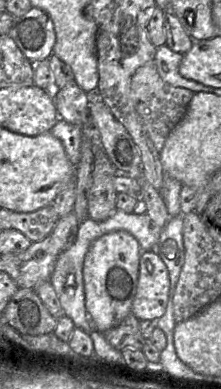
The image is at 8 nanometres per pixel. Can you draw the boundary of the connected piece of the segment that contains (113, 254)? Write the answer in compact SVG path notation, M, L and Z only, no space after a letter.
M118 230L97 238L83 262L85 307L94 328L103 333L117 326L130 312L139 273L140 248L127 231Z

